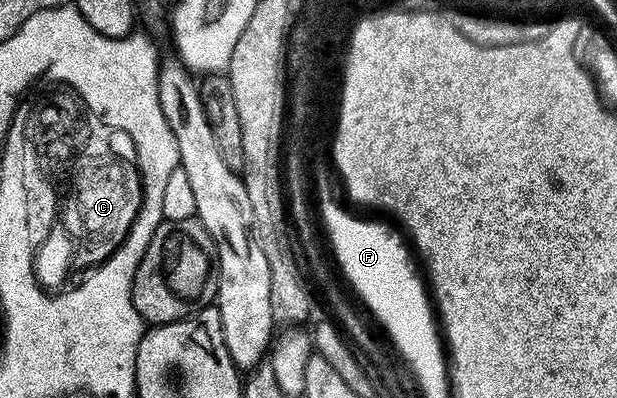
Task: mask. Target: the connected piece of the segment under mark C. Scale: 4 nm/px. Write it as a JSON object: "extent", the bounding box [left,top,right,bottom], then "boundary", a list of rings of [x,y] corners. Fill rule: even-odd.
{"extent":[63,154,141,266],"boundary":[[[117,154],[102,155],[101,164],[75,173],[69,184],[69,197],[63,200],[67,210],[63,228],[73,239],[72,247],[76,251],[78,265],[96,266],[102,260],[109,259],[110,254],[125,240],[141,208],[141,177],[137,165],[132,159],[121,158]]]}

